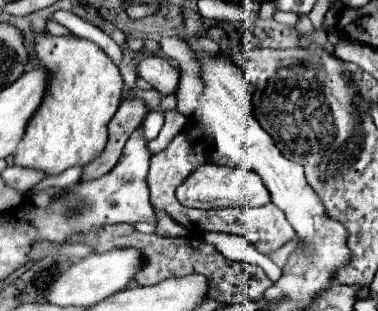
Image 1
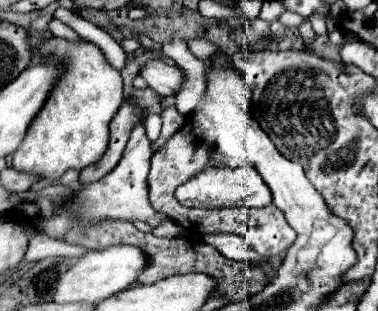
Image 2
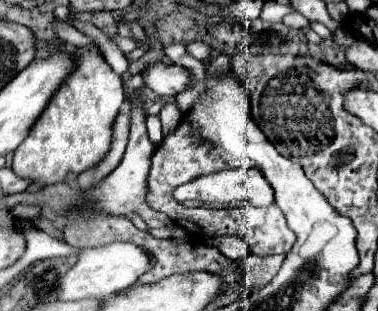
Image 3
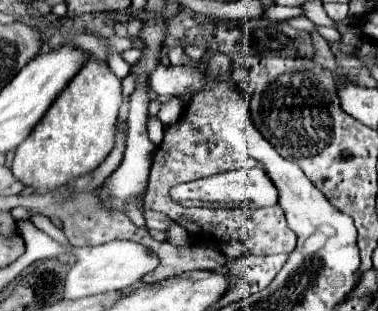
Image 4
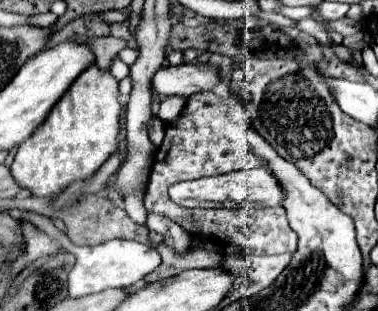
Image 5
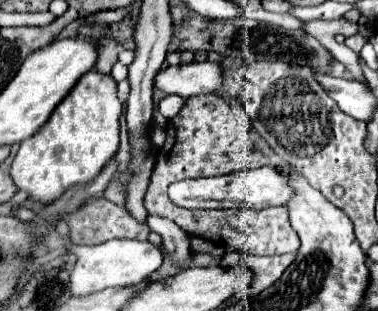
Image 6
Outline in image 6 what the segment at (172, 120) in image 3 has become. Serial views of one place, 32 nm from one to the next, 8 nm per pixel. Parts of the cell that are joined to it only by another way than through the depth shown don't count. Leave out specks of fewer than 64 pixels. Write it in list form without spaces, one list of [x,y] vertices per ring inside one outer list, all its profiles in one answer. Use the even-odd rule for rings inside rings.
[[[166,96],[160,100],[160,114],[166,118],[166,120],[172,120],[184,106],[184,98],[178,98],[178,96]]]

